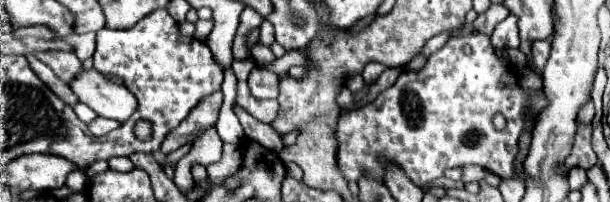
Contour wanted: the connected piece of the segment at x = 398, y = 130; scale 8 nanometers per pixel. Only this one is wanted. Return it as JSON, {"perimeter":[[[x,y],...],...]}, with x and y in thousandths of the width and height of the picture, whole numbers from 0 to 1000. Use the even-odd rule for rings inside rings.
{"perimeter":[[[780,163],[770,183],[744,183],[721,252],[702,282],[702,312],[692,351],[669,351],[652,381],[652,401],[626,450],[610,510],[597,520],[587,550],[557,569],[554,599],[554,817],[570,896],[587,896],[593,856],[610,856],[626,876],[630,847],[623,827],[623,787],[639,787],[652,807],[666,866],[692,916],[715,876],[725,876],[734,827],[761,827],[761,817],[787,817],[823,886],[846,876],[843,787],[849,767],[849,688],[859,649],[866,559],[872,569],[872,629],[882,569],[898,530],[898,490],[889,441],[862,450],[849,421],[849,371],[836,322],[826,322],[810,233],[803,223],[803,183]],[[823,559],[830,579],[830,629],[823,649],[810,639],[807,579]]]}

